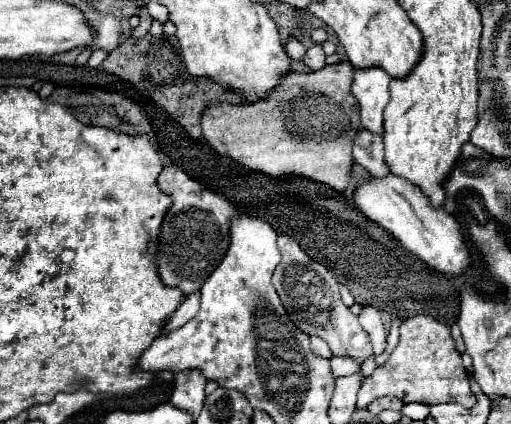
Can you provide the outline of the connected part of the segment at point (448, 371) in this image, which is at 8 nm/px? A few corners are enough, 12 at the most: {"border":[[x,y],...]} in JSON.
{"border":[[401,324],[389,360],[363,376],[357,408],[475,406],[449,326]]}

